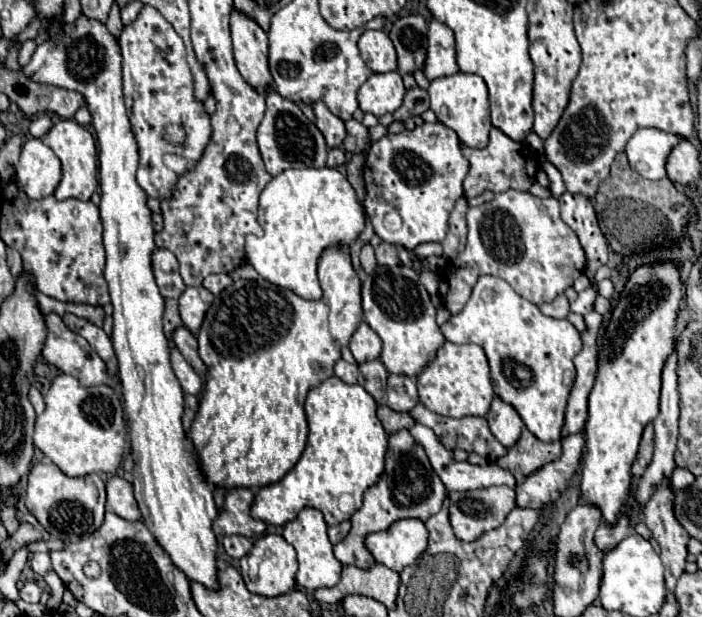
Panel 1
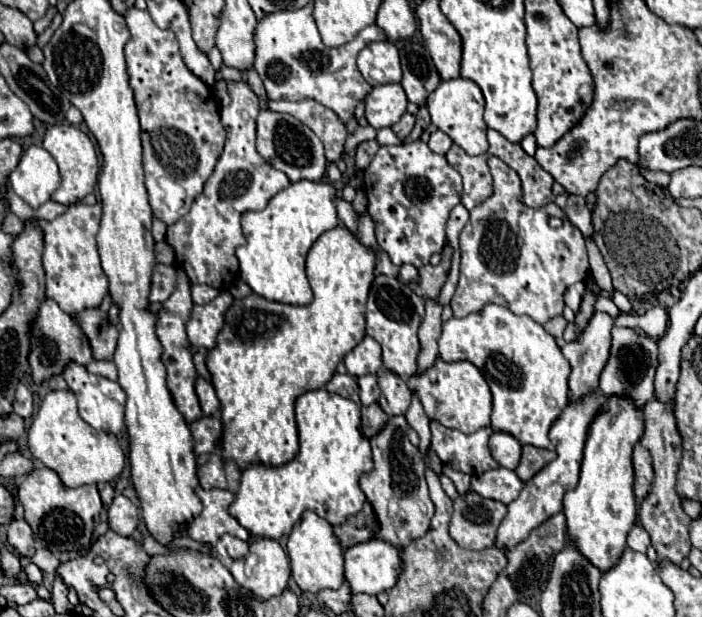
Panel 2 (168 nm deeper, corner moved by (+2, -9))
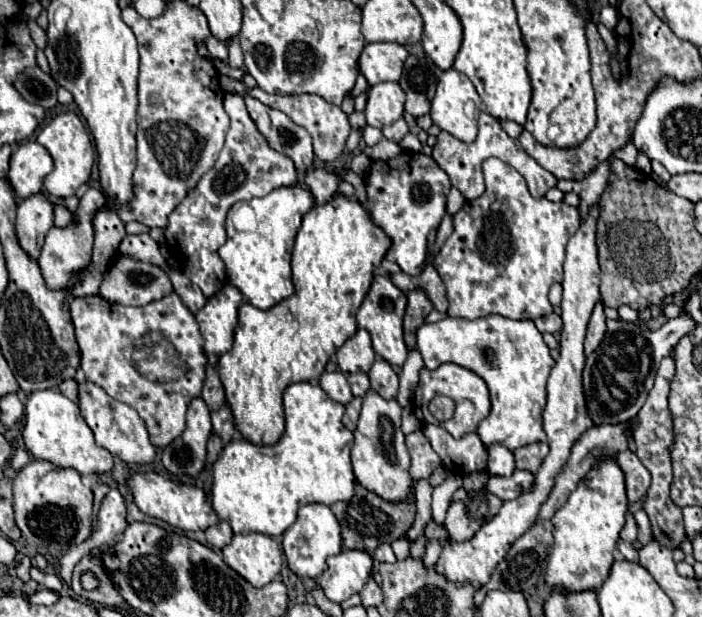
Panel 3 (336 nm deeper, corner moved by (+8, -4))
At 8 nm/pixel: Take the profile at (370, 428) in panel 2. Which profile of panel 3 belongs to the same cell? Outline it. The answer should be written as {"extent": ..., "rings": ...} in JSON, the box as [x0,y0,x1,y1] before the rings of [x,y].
{"extent":[343,397,363,431],"rings":[[[353,397],[353,401],[351,401],[351,403],[347,403],[347,407],[345,407],[343,425],[345,425],[347,429],[351,429],[351,431],[357,427],[357,419],[359,419],[361,403],[363,403],[363,399],[361,399],[361,397]]]}

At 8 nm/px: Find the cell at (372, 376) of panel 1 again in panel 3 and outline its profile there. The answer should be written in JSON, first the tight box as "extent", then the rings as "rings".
{"extent":[347,371,371,397],"rings":[[[359,371],[359,373],[349,373],[347,379],[349,379],[349,385],[351,385],[353,395],[357,395],[357,397],[363,397],[363,395],[371,389],[369,377],[367,377],[363,371]]]}

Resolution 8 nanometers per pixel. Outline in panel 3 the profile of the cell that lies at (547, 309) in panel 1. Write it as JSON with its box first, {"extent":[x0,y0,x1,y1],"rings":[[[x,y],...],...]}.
{"extent":[535,313,563,333],"rings":[[[549,313],[549,315],[545,315],[545,317],[535,319],[535,325],[537,325],[537,329],[539,329],[541,333],[559,333],[561,327],[563,327],[561,317],[555,315],[555,313]]]}

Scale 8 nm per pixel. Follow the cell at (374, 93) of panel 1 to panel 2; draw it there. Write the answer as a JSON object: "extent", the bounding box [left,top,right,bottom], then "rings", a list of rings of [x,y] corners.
{"extent":[365,84,407,128],"rings":[[[401,84],[375,86],[365,98],[365,118],[373,128],[385,128],[399,122],[405,114],[407,96]]]}

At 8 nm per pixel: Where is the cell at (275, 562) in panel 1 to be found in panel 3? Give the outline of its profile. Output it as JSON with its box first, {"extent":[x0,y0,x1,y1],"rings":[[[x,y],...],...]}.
{"extent":[223,533,283,589],"rings":[[[237,533],[233,541],[223,547],[223,561],[243,579],[247,579],[253,587],[261,589],[263,585],[271,583],[275,577],[279,577],[281,565],[283,565],[283,549],[277,541],[273,541],[269,535],[263,533]]]}

